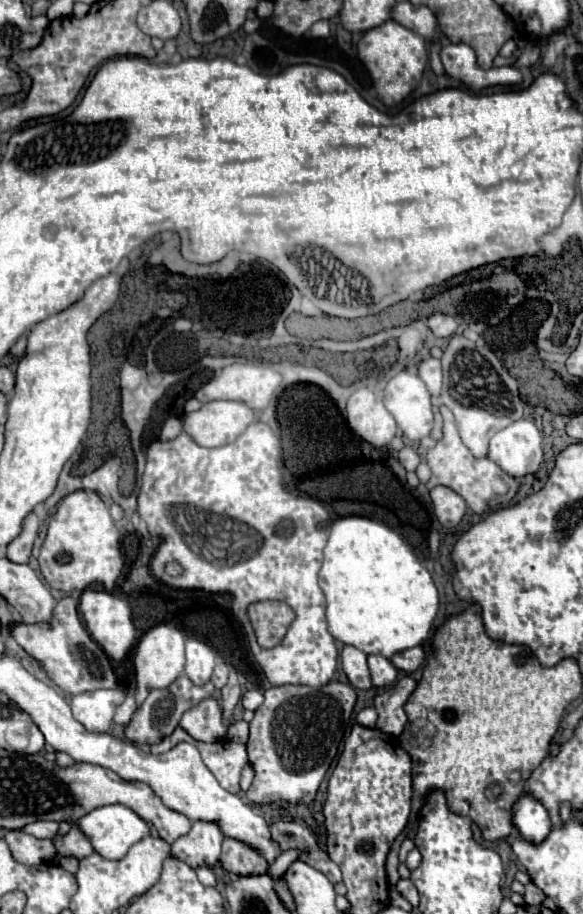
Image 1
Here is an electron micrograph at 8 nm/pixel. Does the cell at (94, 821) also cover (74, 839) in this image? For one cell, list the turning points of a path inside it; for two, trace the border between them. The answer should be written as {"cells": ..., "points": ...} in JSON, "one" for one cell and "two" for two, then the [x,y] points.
{"cells":"two","points":[[75,824],[78,827],[80,827],[80,829],[86,834],[86,837],[90,839],[92,845],[94,846],[95,852]]}

